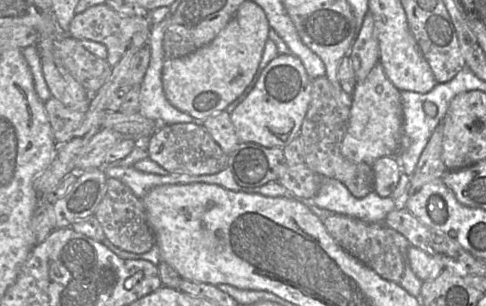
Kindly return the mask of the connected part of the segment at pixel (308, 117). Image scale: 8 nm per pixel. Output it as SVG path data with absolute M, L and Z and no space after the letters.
M325 75L311 79L310 92L310 104L297 136L303 143L304 165L322 177L341 182L354 197L365 197L374 189L372 165L351 162L340 152L350 116L351 97L338 80L331 82Z

